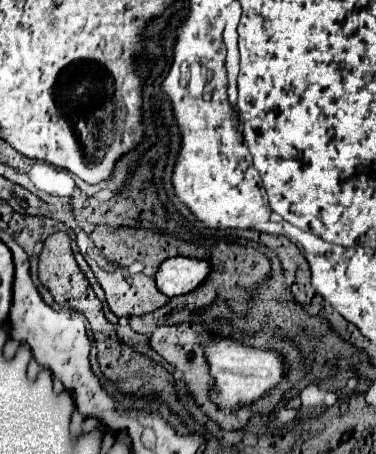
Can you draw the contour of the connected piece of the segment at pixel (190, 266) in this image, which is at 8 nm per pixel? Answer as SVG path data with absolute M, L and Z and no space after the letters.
M175 256L175 258L167 258L159 266L155 274L155 282L165 296L173 298L191 292L197 284L201 284L201 280L205 280L207 274L209 274L209 264L205 260Z

